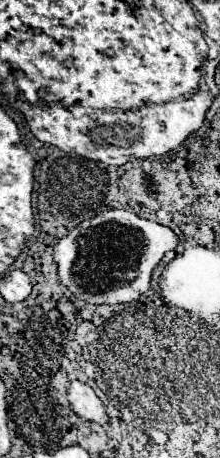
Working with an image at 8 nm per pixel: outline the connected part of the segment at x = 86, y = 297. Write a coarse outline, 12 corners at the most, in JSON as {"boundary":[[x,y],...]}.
{"boundary":[[113,209],[55,245],[79,301],[139,299],[177,235]]}

